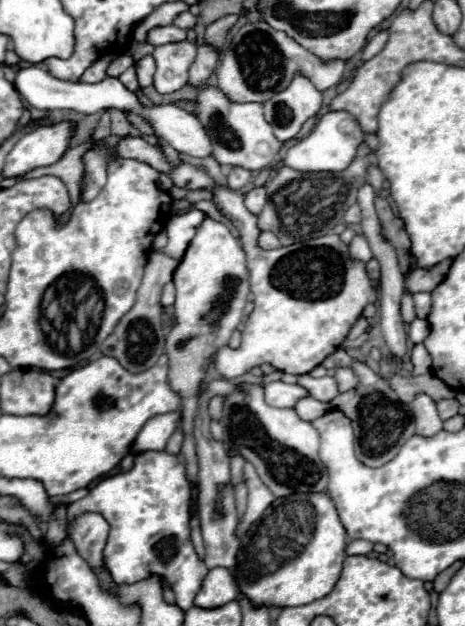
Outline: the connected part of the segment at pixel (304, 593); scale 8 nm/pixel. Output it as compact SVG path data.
M328 494L278 498L246 532L238 552L236 582L256 606L302 606L326 596L346 558L346 528Z

